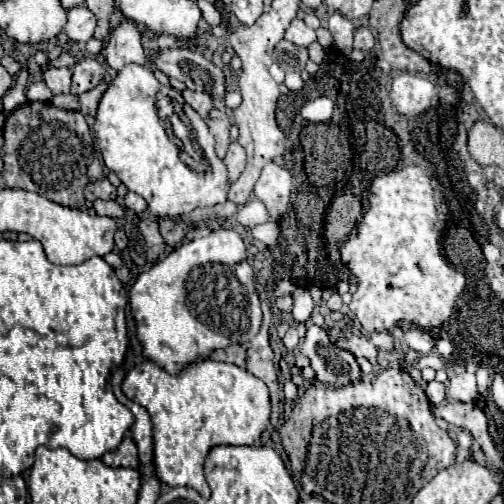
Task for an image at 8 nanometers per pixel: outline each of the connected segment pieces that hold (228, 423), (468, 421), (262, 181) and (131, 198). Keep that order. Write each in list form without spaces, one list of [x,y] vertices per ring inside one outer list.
[[[146,359],[126,373],[122,391],[142,405],[154,423],[156,477],[170,487],[192,487],[204,497],[210,495],[203,468],[208,451],[216,445],[254,445],[270,421],[268,387],[232,363],[204,359],[186,365],[174,375]]]
[[[448,401],[446,405],[436,405],[434,413],[442,419],[446,419],[450,425],[468,429],[472,433],[472,437],[480,443],[480,447],[484,449],[486,459],[494,465],[496,471],[500,471],[502,467],[502,457],[494,447],[494,441],[488,435],[488,425],[486,425],[486,415],[482,409],[478,409],[476,405],[470,403],[460,403],[460,401]]]
[[[270,161],[262,169],[262,175],[254,187],[256,197],[266,205],[272,219],[280,219],[286,213],[290,203],[290,191],[292,191],[292,175],[274,161]]]
[[[126,193],[124,207],[130,209],[130,211],[134,211],[134,213],[142,213],[146,209],[146,201],[140,195],[136,195],[136,193]]]

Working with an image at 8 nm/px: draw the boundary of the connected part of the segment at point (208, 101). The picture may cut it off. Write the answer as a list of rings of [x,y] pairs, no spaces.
[[[184,89],[182,91],[182,95],[184,95],[184,101],[194,109],[194,111],[198,111],[202,117],[206,117],[208,113],[210,113],[210,109],[214,107],[214,103],[212,103],[212,97],[206,93],[206,91],[188,91],[188,89]]]

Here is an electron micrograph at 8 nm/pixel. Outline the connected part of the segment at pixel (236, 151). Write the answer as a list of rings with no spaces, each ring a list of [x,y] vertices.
[[[232,141],[228,147],[228,153],[224,157],[224,163],[228,167],[230,173],[230,181],[236,181],[240,177],[240,173],[246,167],[246,155],[244,155],[244,147],[240,147],[238,141]]]

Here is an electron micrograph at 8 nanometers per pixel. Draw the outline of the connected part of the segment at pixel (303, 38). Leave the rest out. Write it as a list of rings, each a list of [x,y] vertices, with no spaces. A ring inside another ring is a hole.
[[[294,19],[294,21],[290,23],[284,39],[292,41],[292,43],[298,45],[298,47],[308,47],[308,45],[312,45],[312,43],[316,41],[316,33],[314,33],[314,29],[310,29],[302,19]]]

